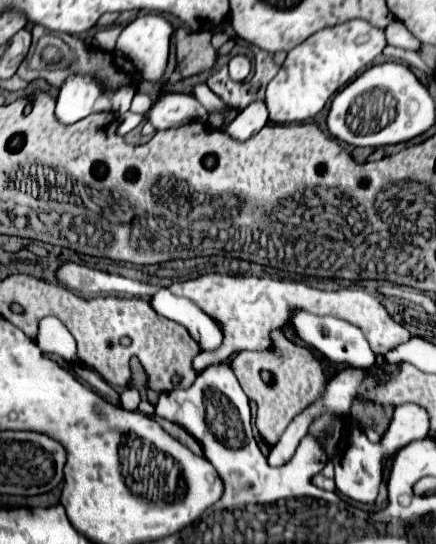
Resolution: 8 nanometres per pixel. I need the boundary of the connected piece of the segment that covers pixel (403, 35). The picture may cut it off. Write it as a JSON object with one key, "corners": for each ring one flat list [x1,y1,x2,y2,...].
{"corners":[[394,20,388,28,386,28,386,42,390,46,396,46,396,48,404,48,404,50,414,50,414,52,420,52,420,40,414,38,400,20]]}

